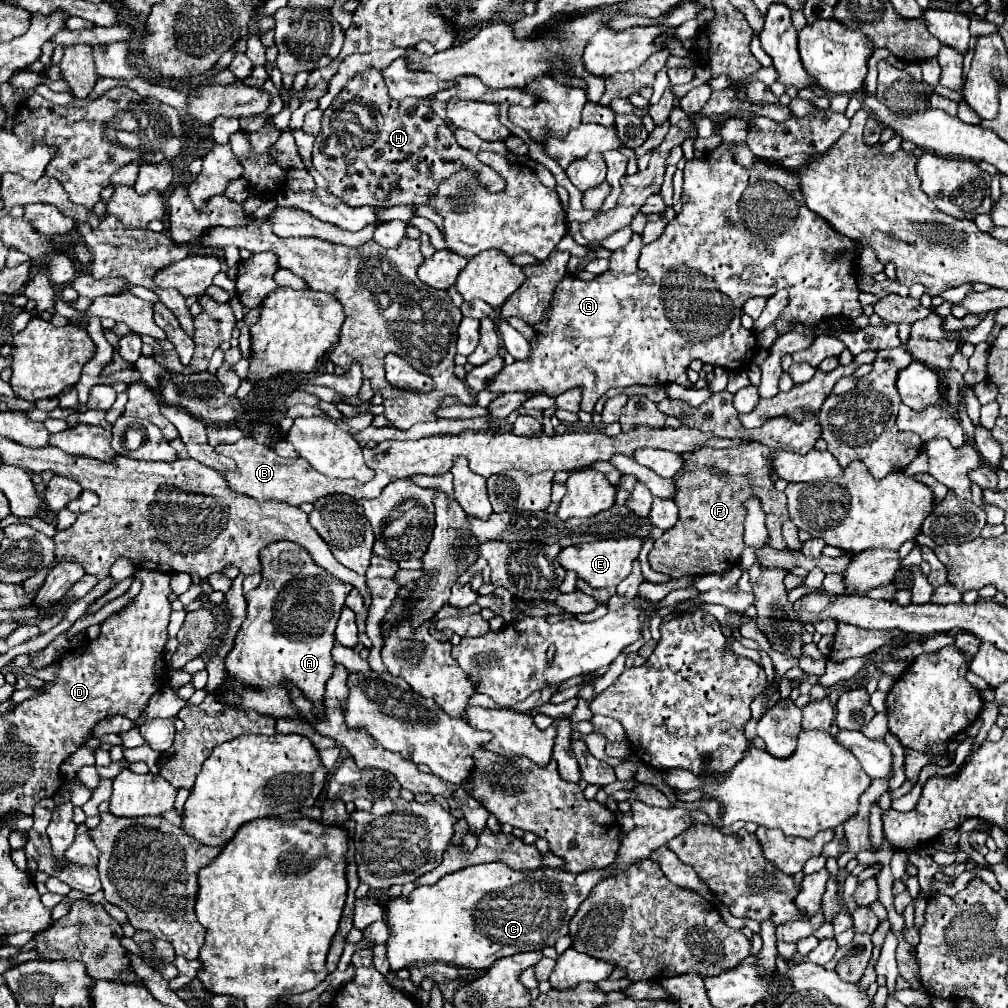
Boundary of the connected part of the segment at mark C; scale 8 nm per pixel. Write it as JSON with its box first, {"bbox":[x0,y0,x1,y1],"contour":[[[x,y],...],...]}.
{"bbox":[385,862,613,972],"contour":[[[491,862],[457,870],[443,876],[437,884],[431,886],[417,886],[411,896],[389,898],[385,902],[387,928],[391,932],[387,940],[389,970],[399,972],[403,968],[427,964],[449,964],[455,968],[491,968],[491,964],[499,958],[553,946],[559,936],[565,936],[569,932],[567,924],[577,912],[579,904],[599,882],[609,878],[611,872],[613,870],[595,868],[589,872],[571,874],[545,866],[539,870],[515,872],[507,864]]]}

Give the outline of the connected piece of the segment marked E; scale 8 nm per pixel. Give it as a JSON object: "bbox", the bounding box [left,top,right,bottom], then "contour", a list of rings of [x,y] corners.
{"bbox":[557,536,643,588],"contour":[[[633,536],[619,538],[619,540],[597,540],[597,542],[591,542],[591,544],[563,548],[557,556],[557,562],[567,572],[575,572],[579,578],[583,578],[593,588],[617,586],[631,572],[631,564],[639,556],[641,546],[643,546],[643,540],[633,538]]]}

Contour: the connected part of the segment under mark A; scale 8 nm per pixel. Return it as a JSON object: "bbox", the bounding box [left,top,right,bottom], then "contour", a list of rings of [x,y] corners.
{"bbox":[215,540,353,722],"contour":[[[287,540],[273,542],[265,550],[261,550],[261,564],[263,564],[263,570],[261,570],[263,580],[255,590],[245,594],[247,618],[235,636],[233,650],[225,658],[227,680],[215,692],[215,696],[223,704],[231,704],[235,708],[245,708],[245,710],[257,710],[259,714],[273,716],[277,720],[279,718],[299,718],[307,722],[307,718],[293,706],[291,694],[285,688],[287,684],[293,684],[305,694],[309,702],[313,702],[313,714],[321,718],[325,712],[325,704],[323,704],[325,682],[333,676],[333,670],[335,670],[335,660],[331,656],[331,650],[335,646],[333,632],[337,626],[337,616],[341,614],[345,606],[345,598],[353,590],[353,586],[325,572],[321,566],[313,562],[307,550]]]}

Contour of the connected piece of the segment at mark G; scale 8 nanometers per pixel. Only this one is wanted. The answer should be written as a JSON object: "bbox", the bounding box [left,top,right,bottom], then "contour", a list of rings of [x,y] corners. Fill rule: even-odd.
{"bbox":[485,118,861,412],"contour":[[[729,118],[721,128],[721,146],[685,164],[683,210],[667,224],[655,242],[641,250],[639,270],[635,274],[613,274],[607,270],[591,282],[565,276],[555,290],[547,320],[533,326],[539,340],[531,344],[531,360],[503,366],[503,370],[485,384],[485,390],[493,394],[523,392],[529,396],[547,394],[557,398],[565,390],[579,386],[583,390],[581,410],[593,412],[595,402],[609,388],[627,388],[633,384],[657,386],[667,382],[689,388],[691,382],[685,376],[685,368],[695,358],[705,364],[725,366],[727,370],[745,370],[757,350],[757,338],[741,326],[741,308],[747,298],[769,298],[779,288],[789,292],[789,306],[775,321],[778,336],[789,331],[792,320],[819,324],[833,316],[859,316],[861,290],[855,272],[859,242],[843,236],[807,208],[797,172],[761,160],[755,160],[751,168],[735,162],[733,148],[745,142],[747,132],[749,124],[745,120]]]}

